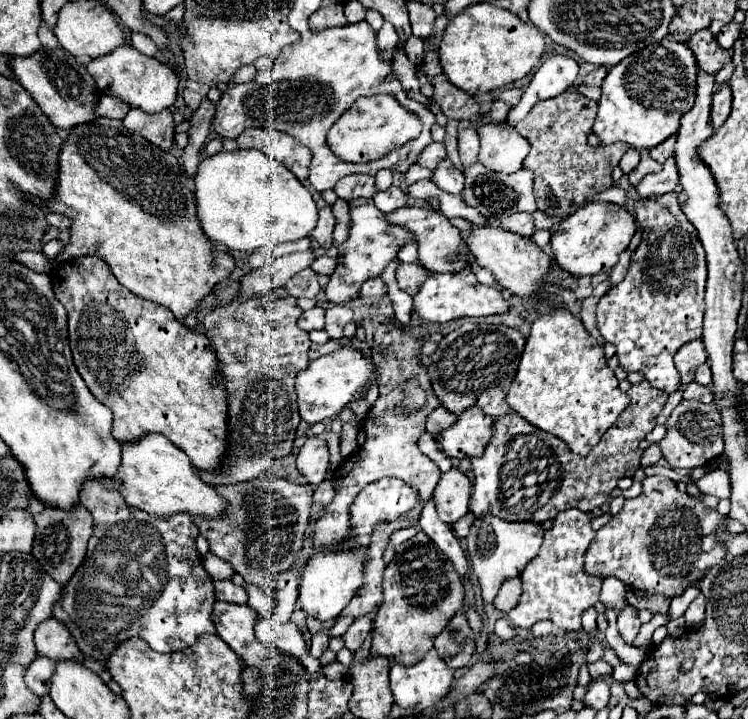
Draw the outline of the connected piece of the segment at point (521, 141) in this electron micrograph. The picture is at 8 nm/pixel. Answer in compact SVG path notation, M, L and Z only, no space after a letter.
M481 125L477 129L481 139L479 163L491 171L517 173L529 155L529 141L521 137L511 125Z

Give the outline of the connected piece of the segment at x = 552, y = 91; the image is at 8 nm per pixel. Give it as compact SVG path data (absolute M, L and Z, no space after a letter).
M563 55L547 57L545 63L533 75L533 79L531 79L529 87L524 90L519 103L508 112L507 121L511 125L515 125L541 99L551 99L551 97L557 97L557 95L565 93L567 89L571 89L575 83L577 71L579 71L579 67L571 57L563 57Z

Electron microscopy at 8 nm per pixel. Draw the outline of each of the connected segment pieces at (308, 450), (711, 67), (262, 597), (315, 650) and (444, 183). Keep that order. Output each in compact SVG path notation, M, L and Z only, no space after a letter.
M311 437L299 449L297 455L297 469L311 485L319 485L325 479L329 465L329 451L321 437Z
M709 31L691 35L689 47L701 69L707 73L717 73L725 63L731 61L731 55L717 43L717 39Z
M245 585L245 589L249 593L247 605L257 609L257 613L271 613L275 609L275 595L267 595L259 587L251 587L251 585Z
M317 633L311 637L311 655L313 657L321 657L321 653L327 649L329 645L329 635L325 633Z
M443 159L437 169L433 171L433 179L431 179L439 189L447 191L447 193L453 193L453 195L459 195L461 189L465 187L465 177L463 177L463 171L455 169L453 163L449 163L447 159Z

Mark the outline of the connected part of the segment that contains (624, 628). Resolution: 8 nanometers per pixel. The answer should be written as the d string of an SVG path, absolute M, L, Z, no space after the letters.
M627 605L621 613L619 613L619 621L617 621L617 629L621 633L621 637L625 639L625 643L631 643L639 629L641 629L641 621L639 621L639 611L631 605Z

